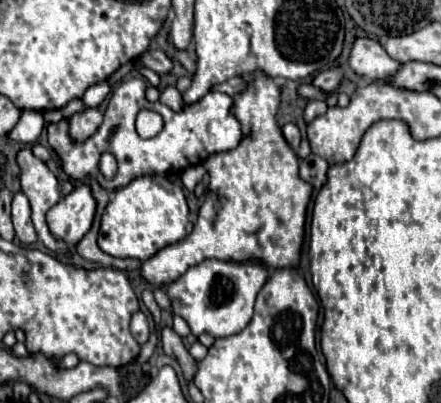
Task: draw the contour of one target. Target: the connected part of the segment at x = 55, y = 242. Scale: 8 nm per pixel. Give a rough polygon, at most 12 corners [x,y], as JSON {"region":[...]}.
{"region":[[29,149],[17,155],[31,219],[49,251],[75,247],[53,237],[47,211],[61,199],[57,177]]}

